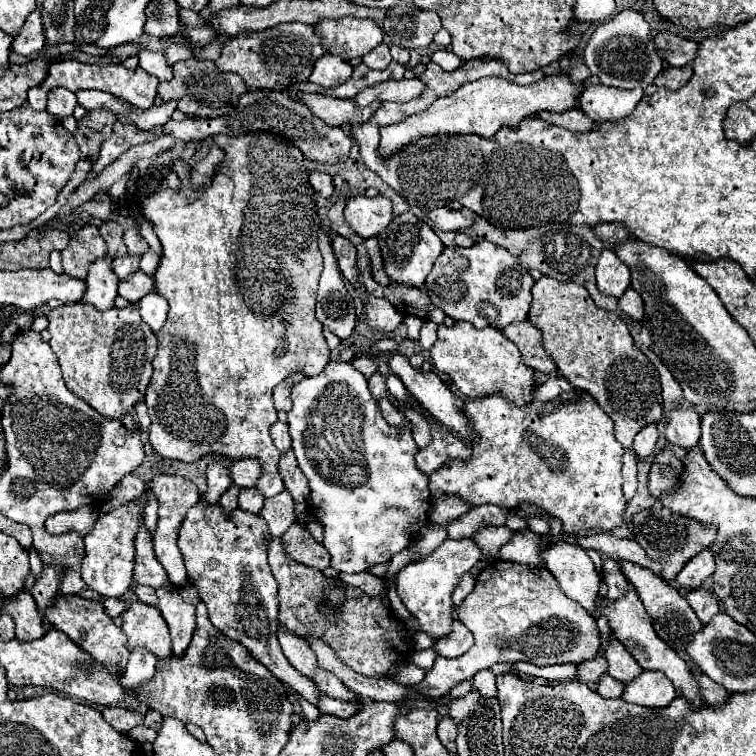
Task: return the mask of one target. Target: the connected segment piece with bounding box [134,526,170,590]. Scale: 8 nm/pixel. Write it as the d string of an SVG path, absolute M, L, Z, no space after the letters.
M140 526L136 534L136 566L134 566L134 580L142 586L158 588L170 588L168 576L162 568L162 564L156 560L152 550L152 536L148 534L146 526Z

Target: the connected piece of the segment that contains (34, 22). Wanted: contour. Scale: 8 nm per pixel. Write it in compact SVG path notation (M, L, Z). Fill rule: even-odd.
M34 10L18 36L13 37L10 52L16 52L20 56L30 56L32 52L38 52L40 48L44 48L44 34L42 34L42 24L40 24L40 10Z

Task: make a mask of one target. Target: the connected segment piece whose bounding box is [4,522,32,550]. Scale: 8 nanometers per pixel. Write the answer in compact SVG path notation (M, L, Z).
M14 522L14 530L4 530L6 534L10 534L10 536L14 536L18 542L20 542L20 546L22 548L30 548L32 546L32 532L30 532L30 528L24 524L24 526L20 526L20 524L16 524Z

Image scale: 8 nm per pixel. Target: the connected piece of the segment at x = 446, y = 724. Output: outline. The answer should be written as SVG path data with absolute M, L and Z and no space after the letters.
M442 718L438 722L438 738L440 742L448 748L450 754L456 752L456 732L458 732L458 724L450 718Z

